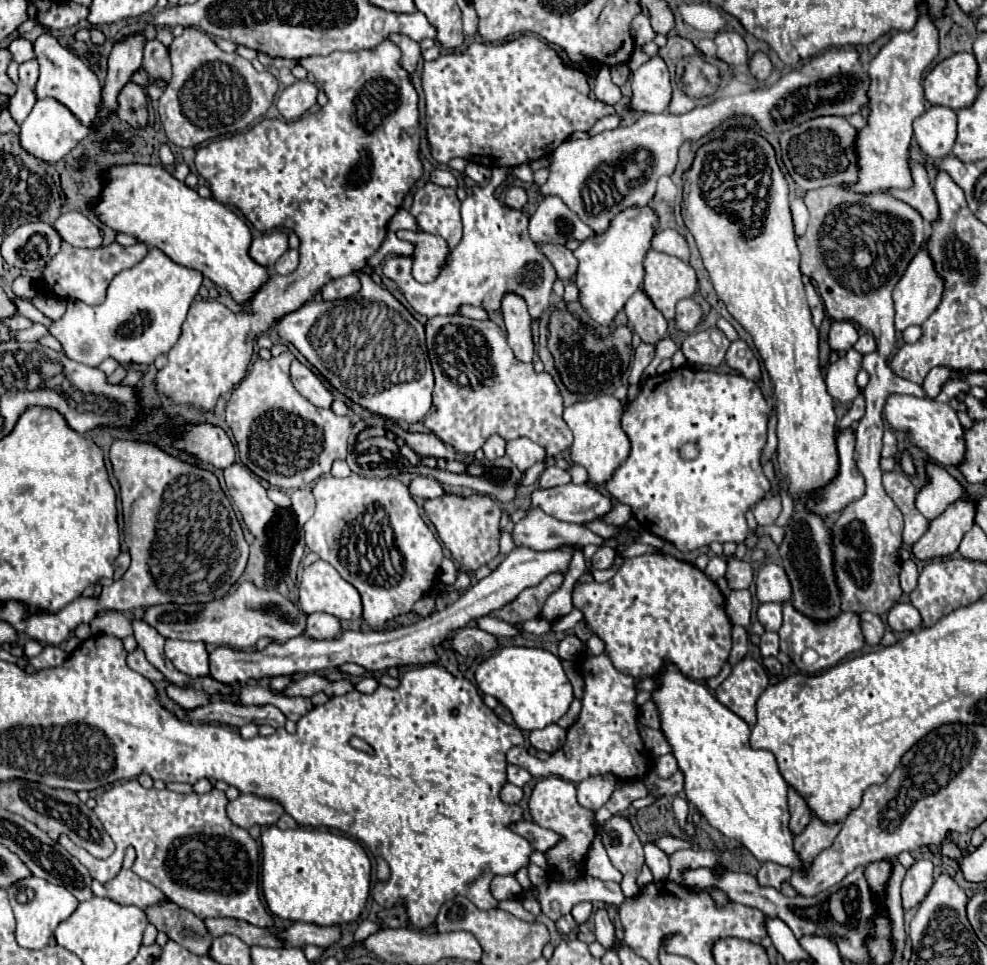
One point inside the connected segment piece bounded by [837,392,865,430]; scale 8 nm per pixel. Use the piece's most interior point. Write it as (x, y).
(857, 410)

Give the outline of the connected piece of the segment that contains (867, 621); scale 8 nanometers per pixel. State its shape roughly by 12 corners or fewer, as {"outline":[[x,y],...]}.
{"outline":[[861,612],[861,632],[869,646],[877,646],[885,632],[881,618]]}

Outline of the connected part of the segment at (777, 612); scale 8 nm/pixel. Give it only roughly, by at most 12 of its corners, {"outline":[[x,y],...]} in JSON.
{"outline":[[761,604],[757,620],[765,630],[781,628],[781,604]]}

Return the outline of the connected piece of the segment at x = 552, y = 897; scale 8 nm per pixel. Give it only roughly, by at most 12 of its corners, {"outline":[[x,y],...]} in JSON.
{"outline":[[589,874],[537,886],[541,912],[551,920],[585,900],[619,906],[617,882]]}

